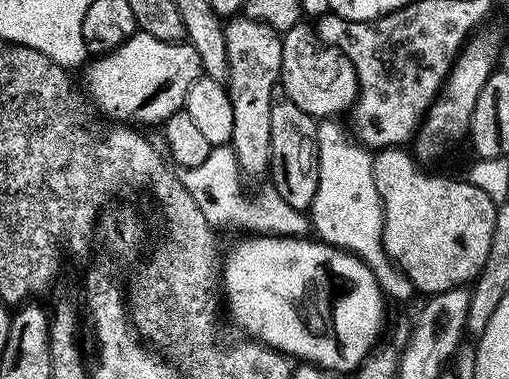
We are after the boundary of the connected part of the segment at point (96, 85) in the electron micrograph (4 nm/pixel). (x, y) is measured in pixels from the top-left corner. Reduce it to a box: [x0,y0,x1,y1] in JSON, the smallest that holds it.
[84,31,203,126]

